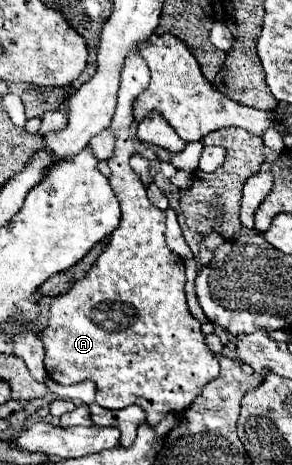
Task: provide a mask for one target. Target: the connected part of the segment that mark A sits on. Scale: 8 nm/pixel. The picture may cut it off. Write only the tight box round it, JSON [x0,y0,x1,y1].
[39,51,219,427]

